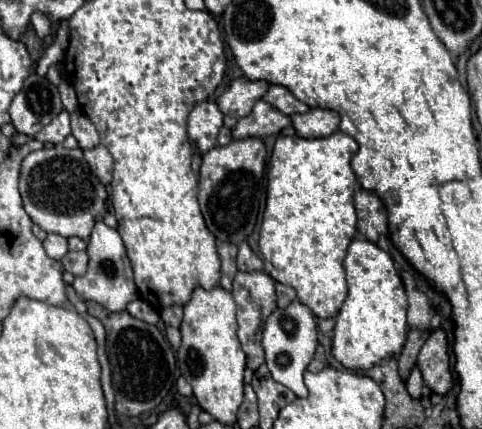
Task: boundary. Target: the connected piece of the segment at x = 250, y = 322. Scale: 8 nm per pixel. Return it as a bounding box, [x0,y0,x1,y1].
[232,270,276,370]

